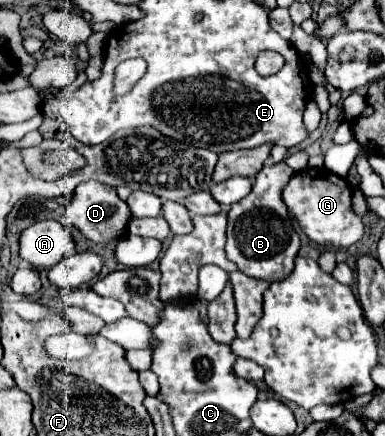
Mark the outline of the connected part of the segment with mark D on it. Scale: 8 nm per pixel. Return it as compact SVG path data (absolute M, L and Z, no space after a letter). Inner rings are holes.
M84 181L76 187L74 195L72 195L72 201L70 205L66 207L66 213L64 213L70 223L80 229L80 233L94 241L94 243L108 243L112 239L118 239L118 235L122 235L126 231L126 223L130 221L130 209L126 207L126 203L118 197L116 189L114 187L108 187L108 185L102 185L98 181Z

